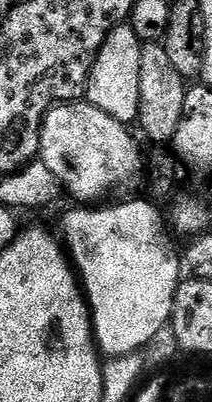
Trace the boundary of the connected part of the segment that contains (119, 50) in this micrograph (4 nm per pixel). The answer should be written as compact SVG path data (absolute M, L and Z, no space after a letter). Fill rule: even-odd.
M120 24L108 34L87 81L86 101L101 108L118 122L134 123L141 104L141 52L144 43L129 24Z

